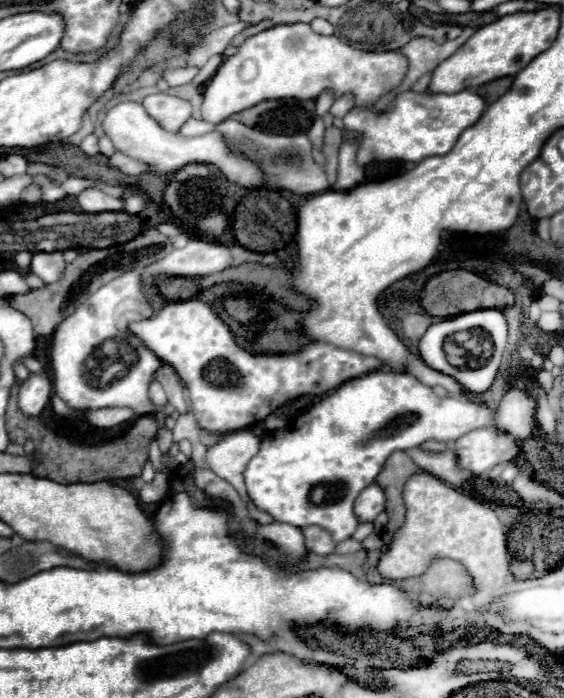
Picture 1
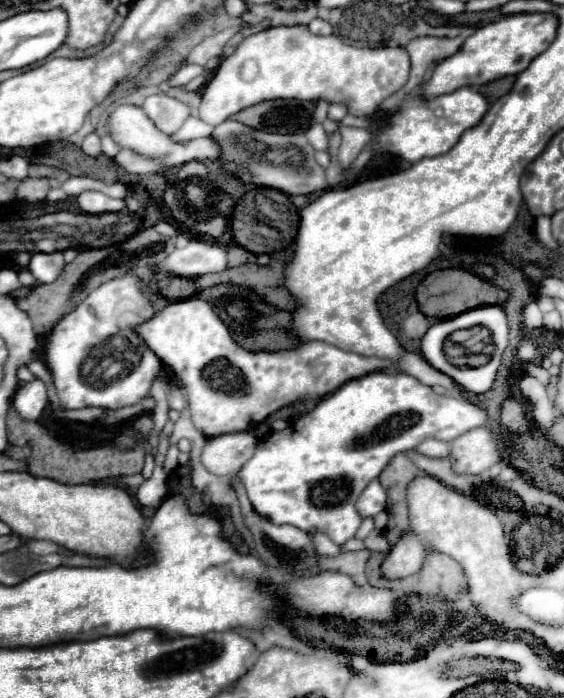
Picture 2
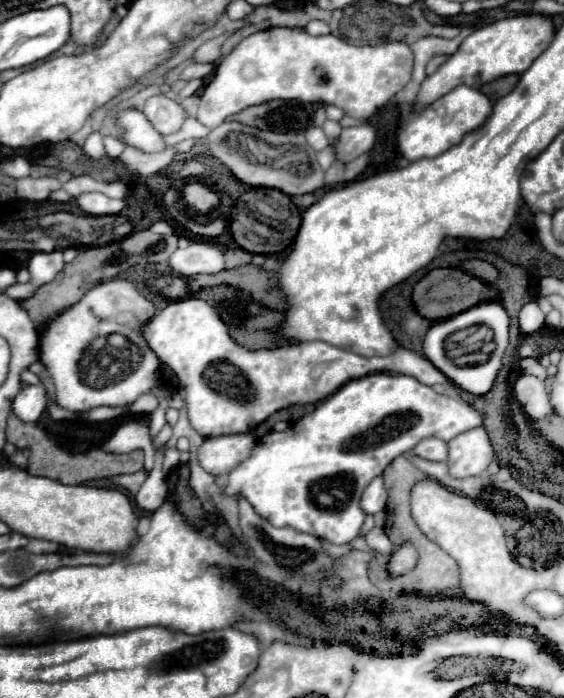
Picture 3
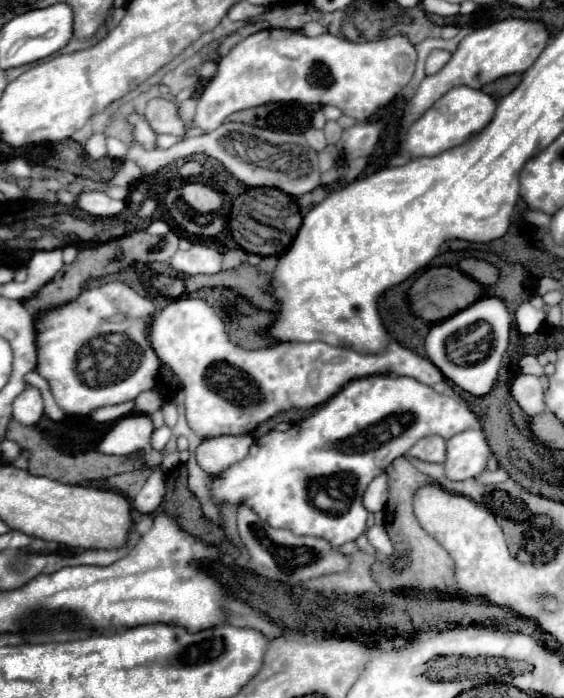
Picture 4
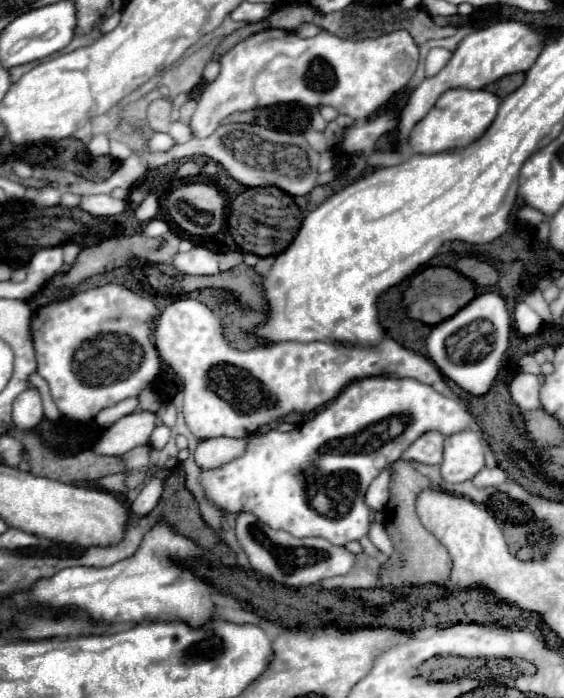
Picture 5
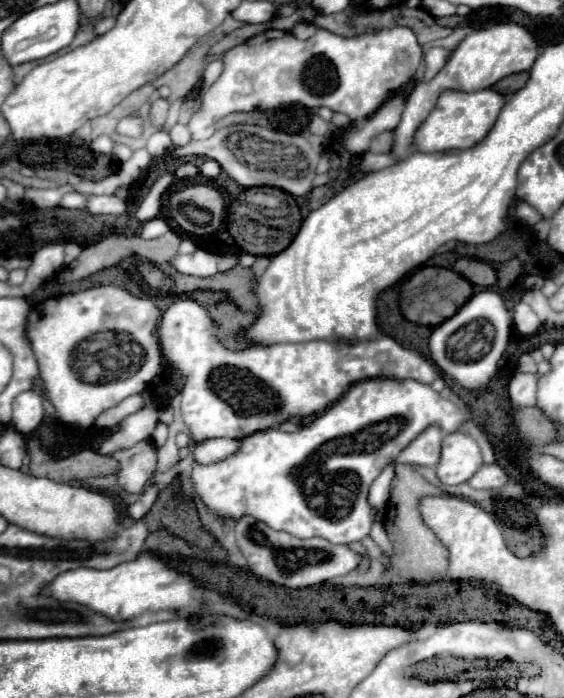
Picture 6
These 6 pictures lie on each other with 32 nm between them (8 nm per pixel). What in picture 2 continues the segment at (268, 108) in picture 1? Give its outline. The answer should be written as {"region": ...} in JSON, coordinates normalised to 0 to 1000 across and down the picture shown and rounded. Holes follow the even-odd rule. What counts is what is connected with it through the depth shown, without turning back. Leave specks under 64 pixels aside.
{"region":[[[479,143],[415,163],[411,172],[468,189],[525,192],[550,183],[553,163],[528,143]]]}

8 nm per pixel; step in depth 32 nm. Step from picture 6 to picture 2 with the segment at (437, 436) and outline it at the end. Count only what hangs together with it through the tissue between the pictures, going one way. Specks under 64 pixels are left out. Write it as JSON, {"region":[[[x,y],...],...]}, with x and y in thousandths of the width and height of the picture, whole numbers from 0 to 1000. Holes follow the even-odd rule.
{"region":[[[752,630],[748,636],[741,636],[738,645],[745,650],[766,653],[766,656],[784,656],[784,653],[794,653],[794,648],[798,648],[794,633],[784,633],[784,630]]]}

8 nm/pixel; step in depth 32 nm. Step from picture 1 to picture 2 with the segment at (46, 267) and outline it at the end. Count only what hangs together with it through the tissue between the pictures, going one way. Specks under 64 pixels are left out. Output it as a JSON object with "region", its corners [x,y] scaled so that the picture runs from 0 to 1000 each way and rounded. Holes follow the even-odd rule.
{"region":[[[67,361],[67,364],[57,364],[50,387],[71,401],[71,407],[85,407],[106,395],[110,381],[113,378],[110,378],[106,361],[96,361],[96,364]]]}

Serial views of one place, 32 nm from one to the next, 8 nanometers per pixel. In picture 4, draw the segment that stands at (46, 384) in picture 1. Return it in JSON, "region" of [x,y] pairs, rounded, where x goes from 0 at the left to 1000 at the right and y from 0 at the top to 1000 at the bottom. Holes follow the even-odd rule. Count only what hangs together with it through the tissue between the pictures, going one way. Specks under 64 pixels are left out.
{"region":[[[50,553],[50,556],[25,573],[21,593],[25,593],[25,599],[28,599],[35,607],[60,610],[60,607],[74,599],[74,590],[78,590],[78,573],[74,573],[71,559],[60,556],[60,553]]]}

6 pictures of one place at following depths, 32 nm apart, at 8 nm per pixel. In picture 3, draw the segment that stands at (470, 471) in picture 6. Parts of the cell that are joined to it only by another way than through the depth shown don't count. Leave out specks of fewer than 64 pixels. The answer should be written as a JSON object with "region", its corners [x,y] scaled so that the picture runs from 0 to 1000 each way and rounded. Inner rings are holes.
{"region":[[[837,613],[798,630],[794,668],[805,685],[848,682],[879,659],[862,613]]]}

